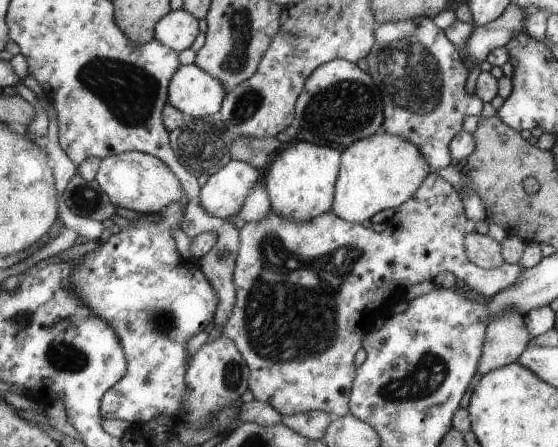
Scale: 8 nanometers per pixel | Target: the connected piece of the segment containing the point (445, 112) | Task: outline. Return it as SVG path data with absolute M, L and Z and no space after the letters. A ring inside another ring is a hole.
M428 17L382 23L373 32L373 48L365 56L367 73L381 89L385 102L382 131L402 137L424 155L430 170L450 165L449 143L462 128L466 114L480 114L482 100L464 92L466 64L458 50Z

